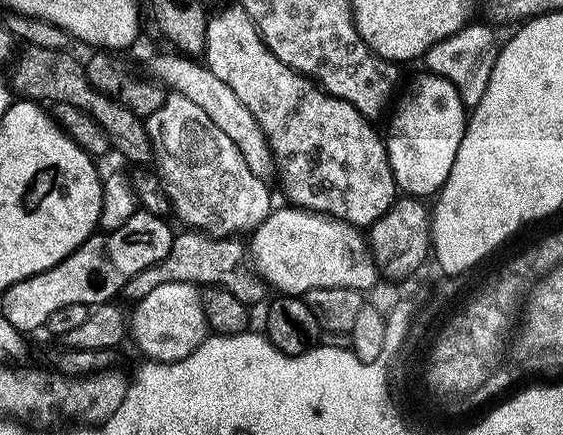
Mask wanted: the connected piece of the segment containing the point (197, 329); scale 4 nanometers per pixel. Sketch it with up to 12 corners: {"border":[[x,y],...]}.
{"border":[[161,284],[129,330],[152,362],[180,362],[209,337],[200,287]]}

